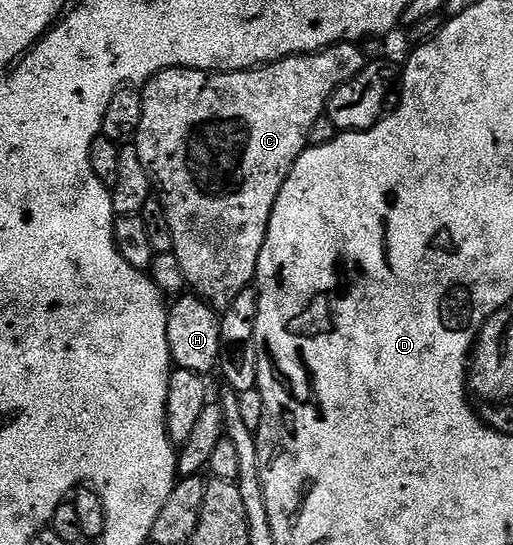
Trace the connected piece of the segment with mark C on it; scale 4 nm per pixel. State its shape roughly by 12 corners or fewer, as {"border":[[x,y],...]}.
{"border":[[337,42],[161,70],[138,158],[215,310],[255,281],[312,124],[366,67]]}

